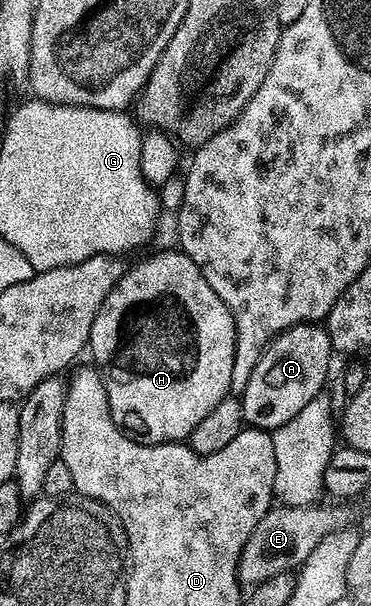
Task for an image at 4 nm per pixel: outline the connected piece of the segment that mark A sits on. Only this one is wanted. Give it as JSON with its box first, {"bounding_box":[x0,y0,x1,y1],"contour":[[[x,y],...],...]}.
{"bounding_box":[241,323,333,431],"contour":[[[319,323],[295,325],[277,334],[257,359],[249,383],[241,394],[243,419],[248,426],[274,431],[280,429],[313,395],[324,392],[333,350],[326,328]]]}

